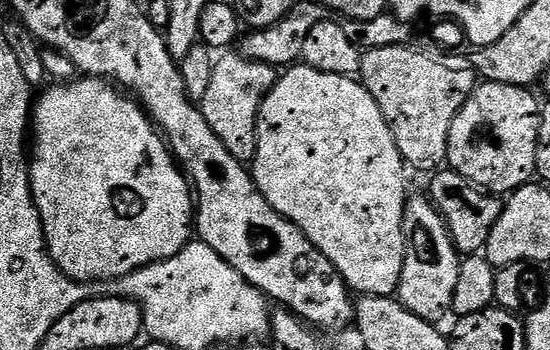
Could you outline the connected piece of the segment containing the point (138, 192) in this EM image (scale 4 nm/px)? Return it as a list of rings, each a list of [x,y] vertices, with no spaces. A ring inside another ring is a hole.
[[[90,75],[80,76],[70,83],[55,83],[44,88],[38,94],[33,105],[33,133],[35,129],[35,146],[29,149],[29,168],[31,170],[31,194],[35,200],[37,211],[41,215],[43,234],[47,240],[47,250],[55,266],[66,277],[80,283],[104,281],[110,283],[119,277],[129,275],[154,261],[164,261],[176,257],[193,237],[193,186],[186,173],[183,172],[175,154],[171,152],[164,134],[160,132],[154,121],[147,115],[146,109],[134,96],[120,91],[110,80]]]

